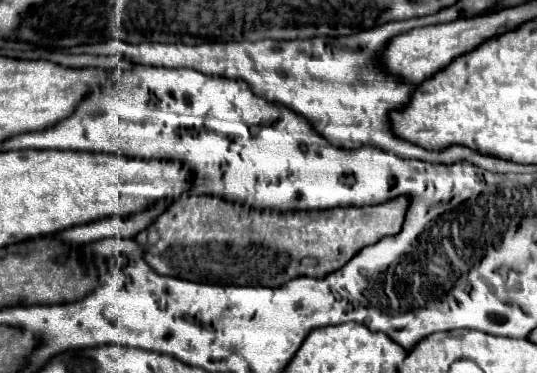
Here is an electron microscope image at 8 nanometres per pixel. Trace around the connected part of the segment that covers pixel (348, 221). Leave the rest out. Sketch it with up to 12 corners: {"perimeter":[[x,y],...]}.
{"perimeter":[[408,197],[264,211],[174,201],[134,239],[160,275],[280,287],[400,233]]}

